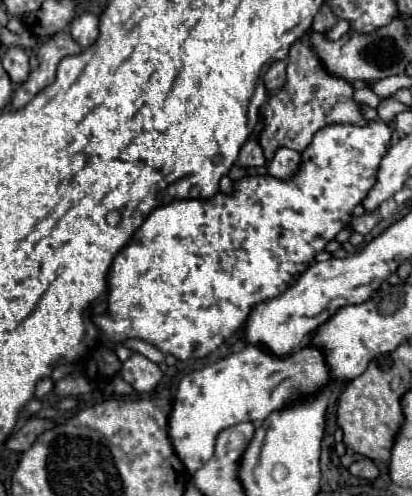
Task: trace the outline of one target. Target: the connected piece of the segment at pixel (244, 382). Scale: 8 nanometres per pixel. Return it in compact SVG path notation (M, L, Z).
M247 345L243 351L181 379L167 425L173 449L177 449L177 457L193 475L213 457L215 439L223 429L247 421L247 417L249 421L263 421L271 411L281 409L299 397L313 395L327 381L329 369L325 359L321 357L321 351L313 347L303 347L295 355L281 359L269 355L261 347Z

